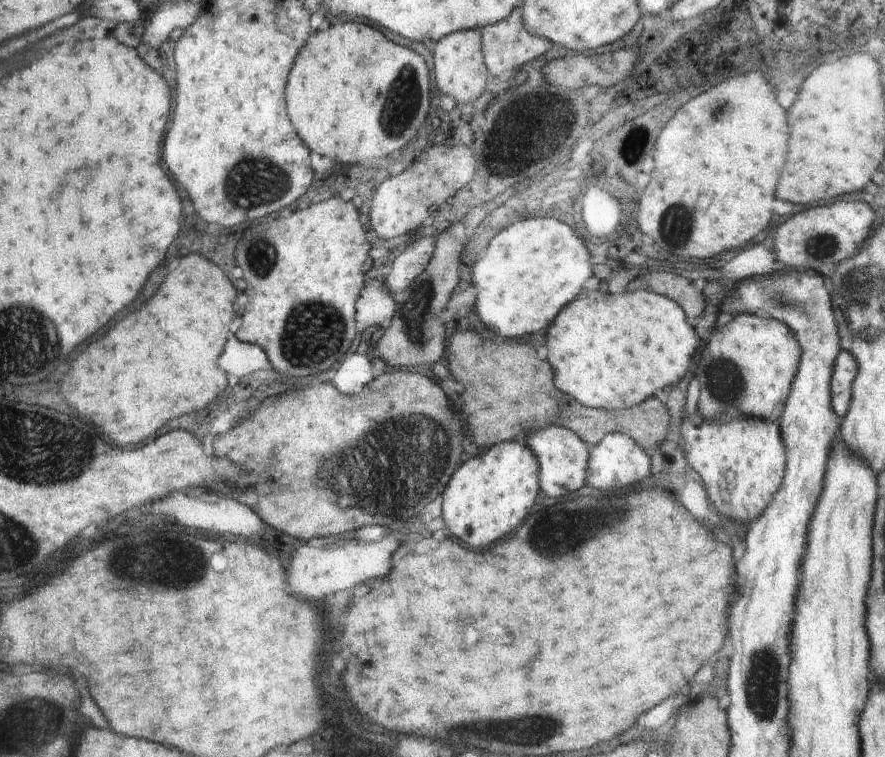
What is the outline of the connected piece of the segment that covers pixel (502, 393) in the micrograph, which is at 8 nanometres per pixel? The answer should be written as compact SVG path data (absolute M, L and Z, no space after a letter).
M462 330L456 332L448 344L448 370L458 382L464 382L464 392L460 396L462 402L470 398L470 408L460 410L468 416L470 432L478 446L490 446L512 438L526 444L524 436L528 437L528 432L552 425L570 429L592 446L603 436L614 433L630 436L647 453L665 441L670 426L668 406L654 398L622 410L587 407L554 388L550 364L540 360L536 350L526 342L512 342L514 346L508 346L508 342L496 340L492 344L492 340L484 340L472 330Z

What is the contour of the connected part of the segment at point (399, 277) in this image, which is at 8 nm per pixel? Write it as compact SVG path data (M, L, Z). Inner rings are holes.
M423 237L412 240L404 252L395 258L387 275L385 287L397 298L400 293L424 272L432 258L436 237Z

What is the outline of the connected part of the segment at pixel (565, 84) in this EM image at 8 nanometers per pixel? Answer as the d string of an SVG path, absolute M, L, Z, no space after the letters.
M622 48L622 50L612 50L612 52L594 52L594 54L576 54L576 56L563 57L548 61L541 68L544 70L544 76L550 84L558 84L562 88L582 88L582 86L595 84L596 87L610 87L616 82L620 82L622 78L626 78L636 62L636 48Z

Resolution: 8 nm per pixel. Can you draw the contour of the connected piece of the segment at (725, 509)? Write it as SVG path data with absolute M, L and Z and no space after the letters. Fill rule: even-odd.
M697 412L683 418L682 440L685 457L691 468L704 480L704 488L711 504L720 514L730 516L742 524L753 523L778 492L785 475L786 453L779 423L762 419L732 418L723 425L705 421Z

